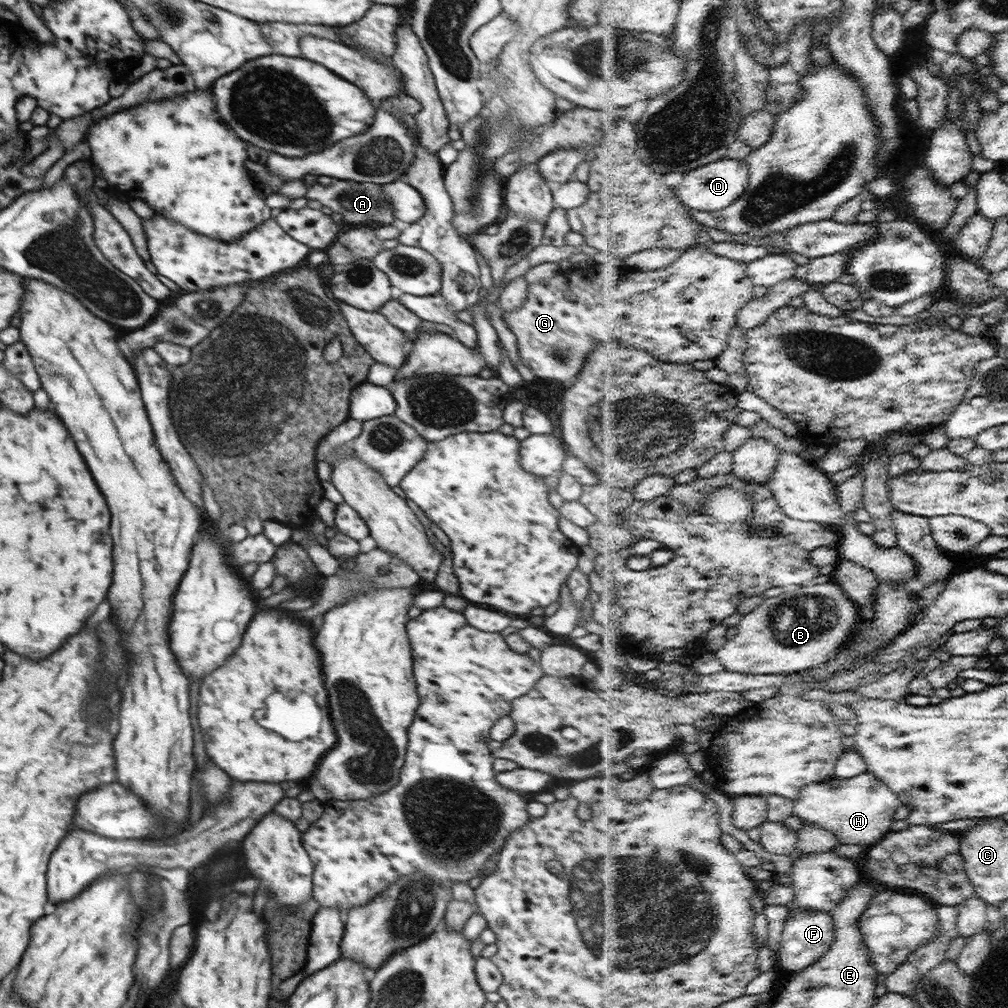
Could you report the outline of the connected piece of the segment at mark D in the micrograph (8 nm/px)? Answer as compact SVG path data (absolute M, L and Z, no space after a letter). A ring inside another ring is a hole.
M722 159L703 166L701 169L693 170L692 172L670 172L670 174L664 174L670 187L677 191L676 196L680 198L691 210L724 210L729 206L736 205L742 197L745 196L747 190L751 185L751 164L748 160L736 160L736 159Z

